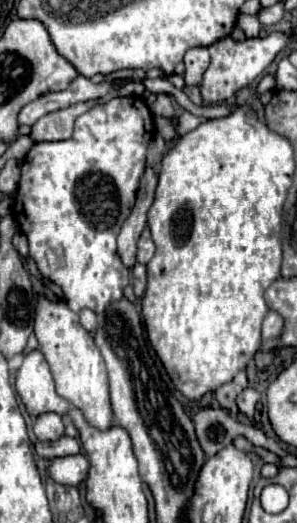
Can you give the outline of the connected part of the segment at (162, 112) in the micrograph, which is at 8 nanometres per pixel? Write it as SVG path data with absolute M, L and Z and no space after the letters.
M166 93L156 95L156 101L150 105L150 109L152 109L152 113L158 115L158 117L166 117L166 119L172 119L172 117L174 117L172 99L170 99L170 95L166 95Z

